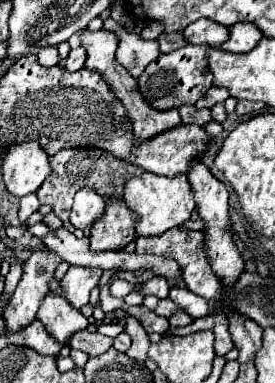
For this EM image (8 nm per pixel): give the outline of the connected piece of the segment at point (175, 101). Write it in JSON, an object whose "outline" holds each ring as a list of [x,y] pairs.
{"outline":[[[186,45],[184,49],[154,59],[138,77],[138,89],[144,101],[158,111],[168,111],[182,105],[194,105],[198,99],[202,99],[212,87],[210,71],[206,69],[206,51],[208,45]]]}

